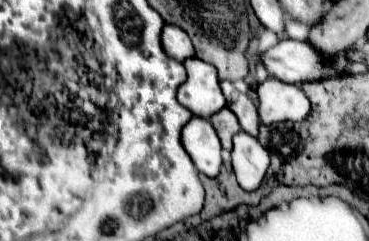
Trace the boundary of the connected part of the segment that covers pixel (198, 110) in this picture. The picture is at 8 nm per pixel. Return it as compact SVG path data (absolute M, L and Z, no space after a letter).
M198 57L184 61L184 67L188 71L188 79L178 89L178 101L186 109L194 111L194 115L208 119L226 105L218 83L218 71Z

